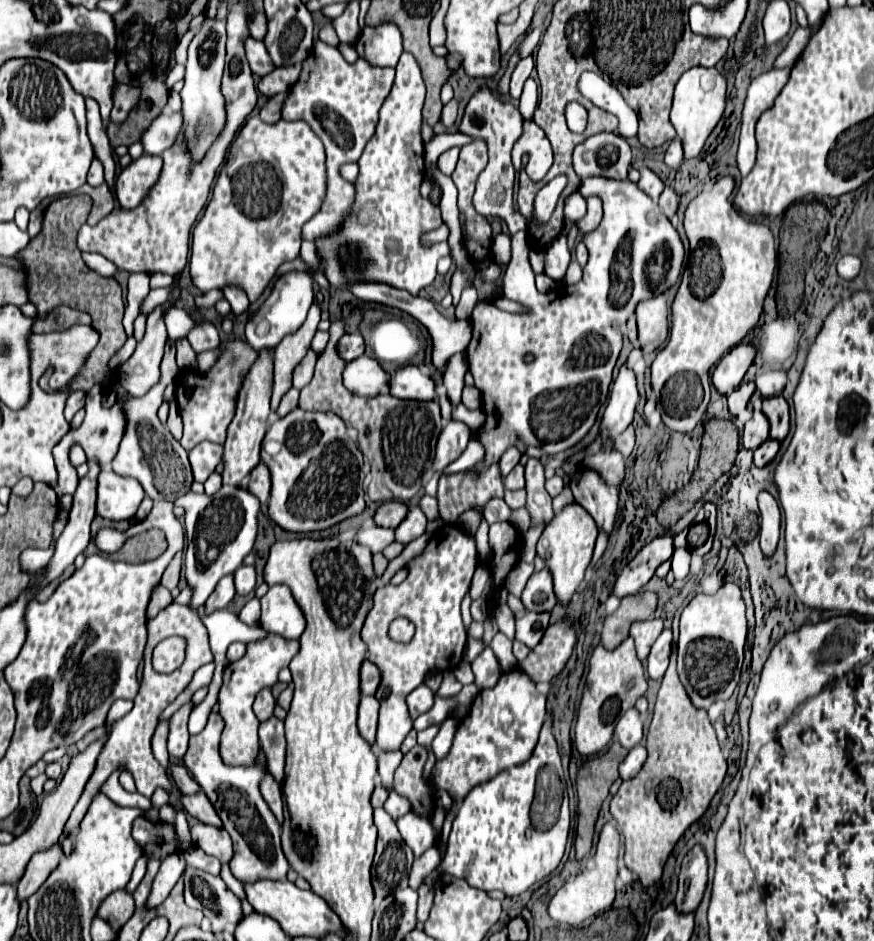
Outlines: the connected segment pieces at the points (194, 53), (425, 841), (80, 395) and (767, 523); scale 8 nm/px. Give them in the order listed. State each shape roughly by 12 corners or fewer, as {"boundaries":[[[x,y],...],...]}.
{"boundaries":[[[224,22],[192,38],[180,92],[194,162],[226,126]],[[408,812],[396,822],[402,840],[420,858],[436,846],[432,824]],[[74,392],[66,400],[64,416],[70,422],[84,406],[84,392]],[[762,492],[760,546],[772,558],[780,538],[778,502]]]}

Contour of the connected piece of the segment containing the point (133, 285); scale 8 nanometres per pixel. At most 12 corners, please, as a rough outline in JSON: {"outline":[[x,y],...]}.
{"outline":[[132,274],[128,280],[124,330],[140,314],[142,300],[150,292],[148,274]]}

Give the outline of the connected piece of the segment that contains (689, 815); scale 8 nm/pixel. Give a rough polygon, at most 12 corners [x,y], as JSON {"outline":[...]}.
{"outline":[[674,648],[648,760],[610,814],[644,886],[728,768]]}

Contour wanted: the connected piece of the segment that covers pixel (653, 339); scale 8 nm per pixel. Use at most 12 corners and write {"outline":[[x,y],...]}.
{"outline":[[666,292],[636,308],[642,348],[656,350],[668,336]]}

